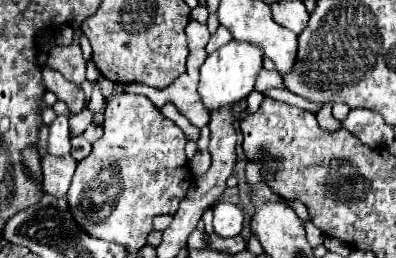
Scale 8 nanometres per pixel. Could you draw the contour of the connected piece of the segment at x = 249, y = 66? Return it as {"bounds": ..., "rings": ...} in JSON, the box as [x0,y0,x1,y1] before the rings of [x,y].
{"bounds":[198,39,264,111],"rings":[[[238,39],[228,41],[220,49],[216,49],[210,57],[206,57],[204,65],[200,67],[200,83],[198,83],[198,93],[204,101],[204,105],[212,111],[222,105],[236,103],[240,99],[246,99],[256,83],[256,77],[262,69],[264,61],[264,51],[252,43],[242,43]]]}

